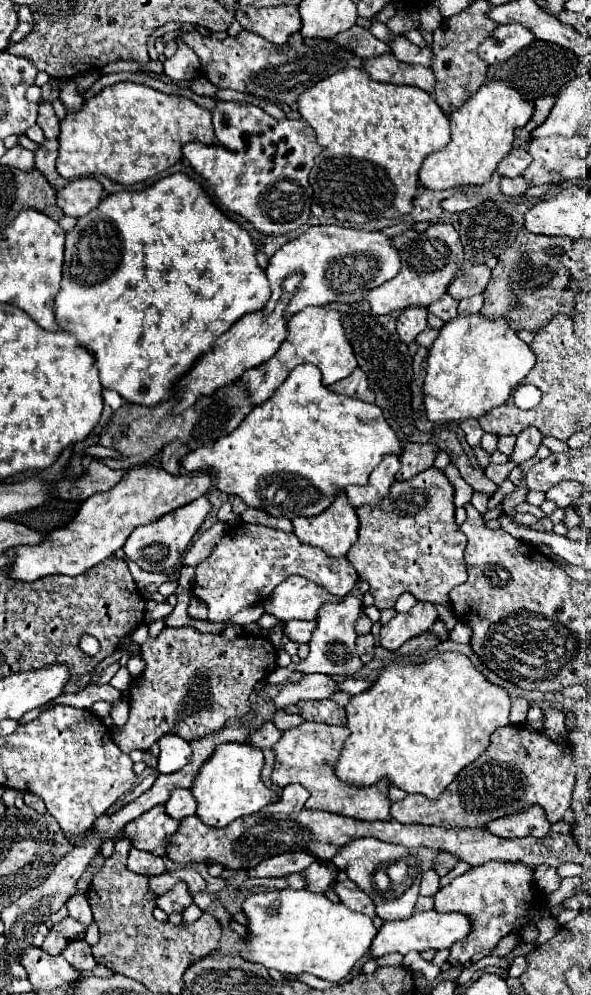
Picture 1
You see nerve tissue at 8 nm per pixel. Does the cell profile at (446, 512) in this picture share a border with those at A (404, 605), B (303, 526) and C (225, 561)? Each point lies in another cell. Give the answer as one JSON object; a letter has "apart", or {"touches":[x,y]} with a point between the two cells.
{"A":{"touches":[404,592]},"B":{"touches":[357,532]},"C":{"touches":[353,566]}}

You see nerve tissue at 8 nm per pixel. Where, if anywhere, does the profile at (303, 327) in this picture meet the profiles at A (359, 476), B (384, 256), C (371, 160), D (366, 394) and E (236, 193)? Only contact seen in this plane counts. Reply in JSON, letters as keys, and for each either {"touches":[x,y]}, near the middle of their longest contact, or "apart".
{"A":{"touches":[289,374]},"B":{"touches":[308,306]},"C":"apart","D":{"touches":[343,378]},"E":"apart"}

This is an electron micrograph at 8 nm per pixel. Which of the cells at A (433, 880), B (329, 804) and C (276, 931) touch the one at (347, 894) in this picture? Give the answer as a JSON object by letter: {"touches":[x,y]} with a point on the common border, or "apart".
{"A":"apart","B":"apart","C":{"touches":[355,910]}}

